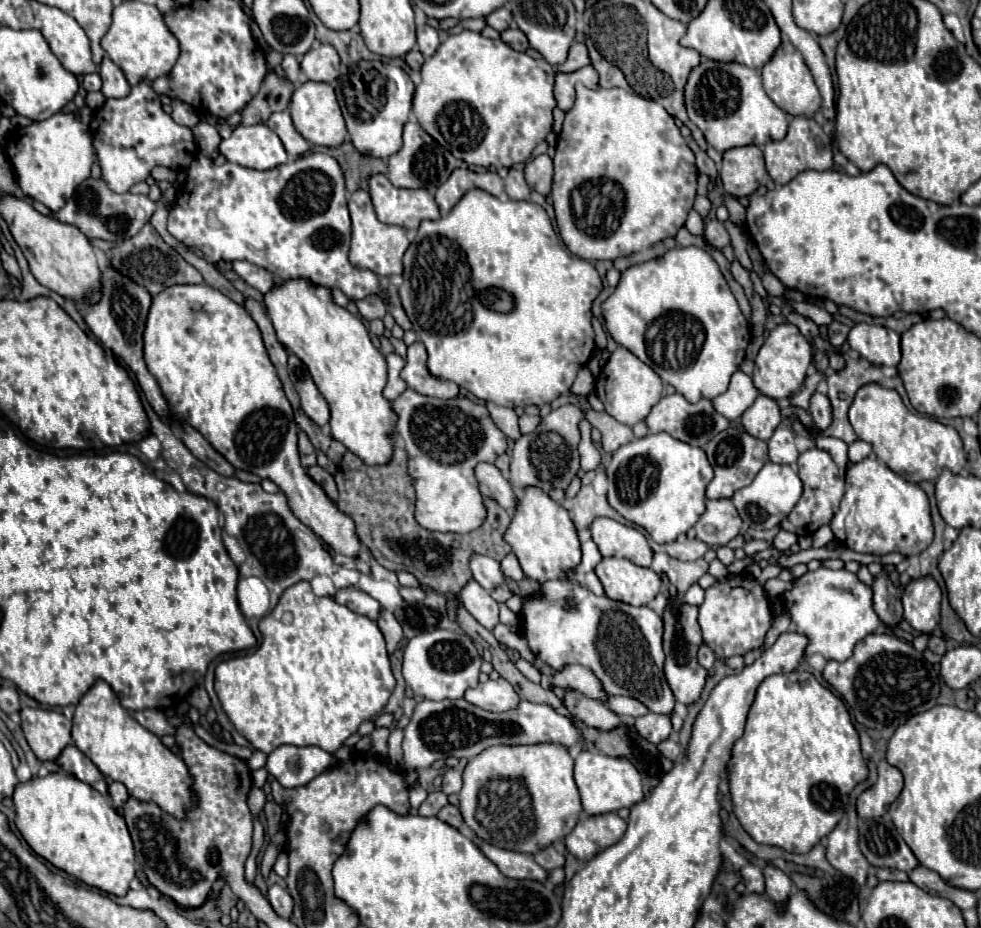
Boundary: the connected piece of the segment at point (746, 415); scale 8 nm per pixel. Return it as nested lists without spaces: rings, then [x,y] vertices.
[[[759,394],[757,400],[743,412],[741,424],[747,434],[759,440],[769,440],[771,434],[781,424],[781,412],[779,412],[777,402],[773,398]]]

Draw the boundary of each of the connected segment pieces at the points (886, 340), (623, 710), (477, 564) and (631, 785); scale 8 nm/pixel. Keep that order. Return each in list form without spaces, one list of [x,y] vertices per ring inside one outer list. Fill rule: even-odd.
[[[855,324],[847,338],[849,346],[877,366],[897,366],[901,360],[899,334],[885,326]]]
[[[611,696],[611,700],[608,700],[607,704],[618,716],[635,716],[637,718],[637,716],[643,716],[649,712],[639,700],[627,698],[627,696],[623,696],[623,706],[621,706],[621,696]]]
[[[489,556],[471,558],[471,570],[473,570],[473,578],[489,592],[499,586],[505,586],[507,582],[505,574],[501,572],[501,564]]]
[[[583,750],[575,760],[575,782],[581,792],[583,810],[587,816],[617,812],[619,808],[631,808],[643,800],[641,776],[635,766],[627,762],[627,758],[609,758],[599,752]]]

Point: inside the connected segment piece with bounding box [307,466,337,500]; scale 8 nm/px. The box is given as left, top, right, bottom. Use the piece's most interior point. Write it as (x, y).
(320, 475)

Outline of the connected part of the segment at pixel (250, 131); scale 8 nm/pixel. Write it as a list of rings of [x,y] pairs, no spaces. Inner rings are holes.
[[[239,124],[229,138],[221,140],[219,152],[229,162],[255,170],[271,170],[289,160],[279,136],[267,124]]]

